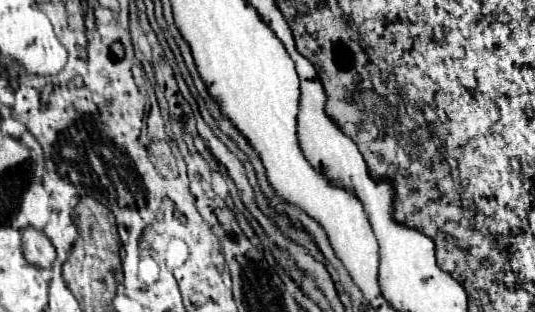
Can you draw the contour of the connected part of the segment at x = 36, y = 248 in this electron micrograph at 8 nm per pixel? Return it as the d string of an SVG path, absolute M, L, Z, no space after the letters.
M34 227L22 229L22 249L24 249L24 259L30 265L36 265L38 269L50 269L56 259L56 251L50 239Z

